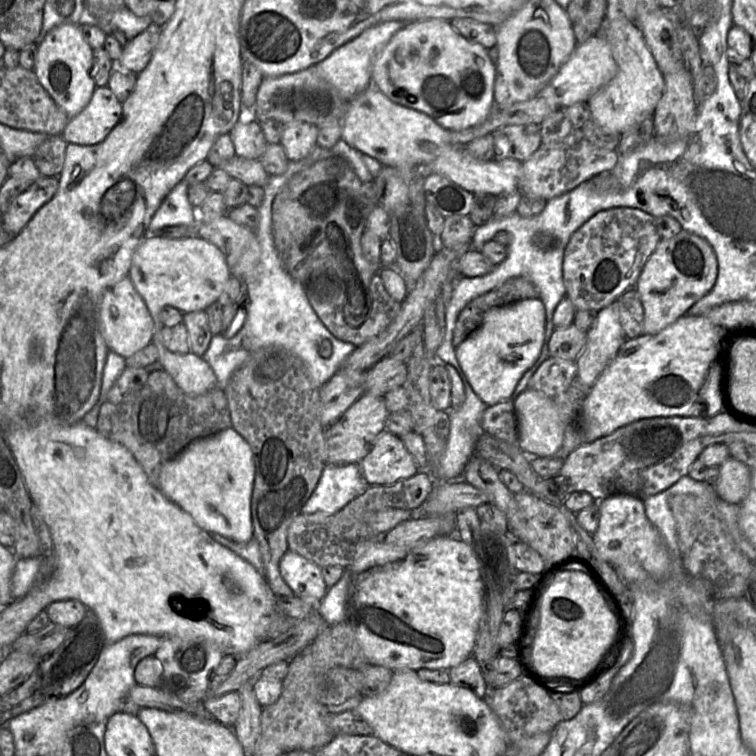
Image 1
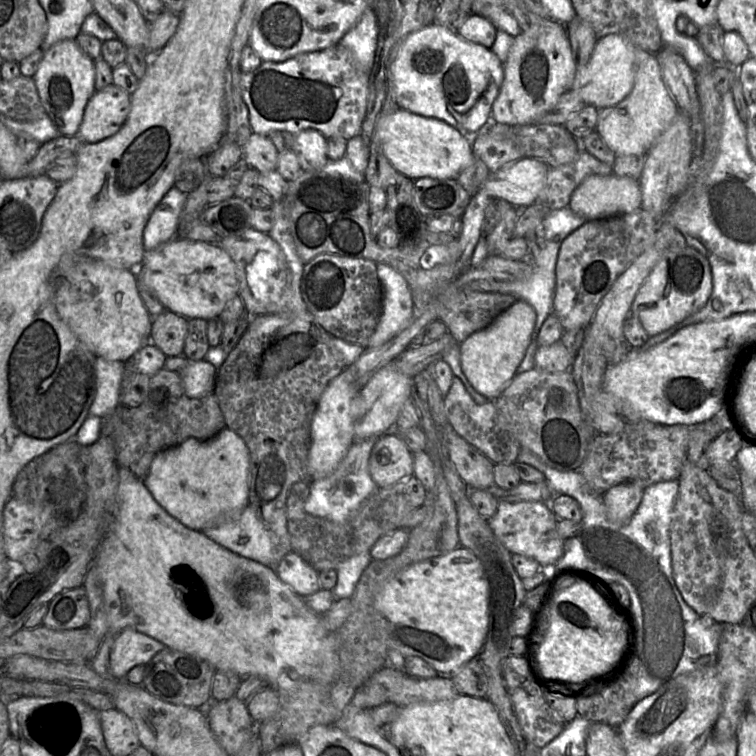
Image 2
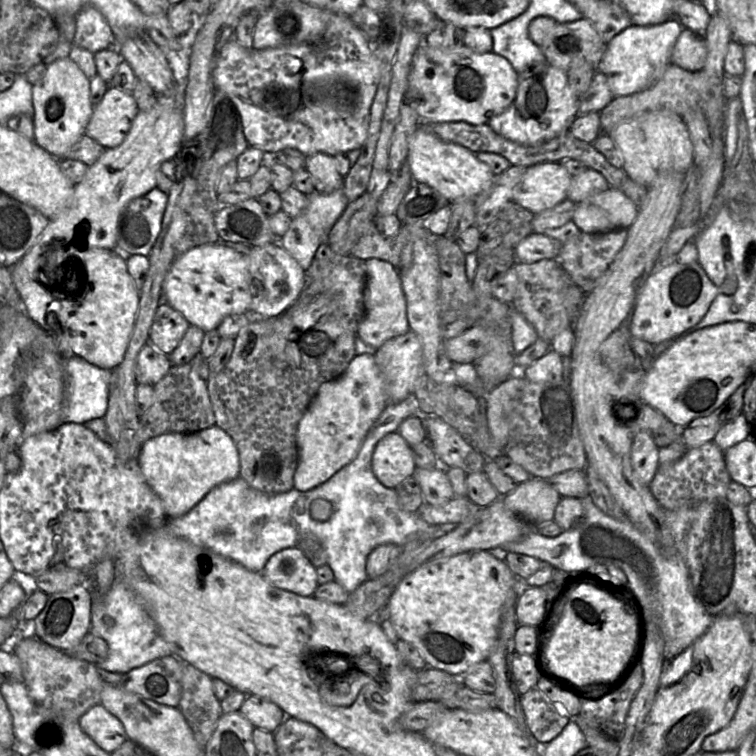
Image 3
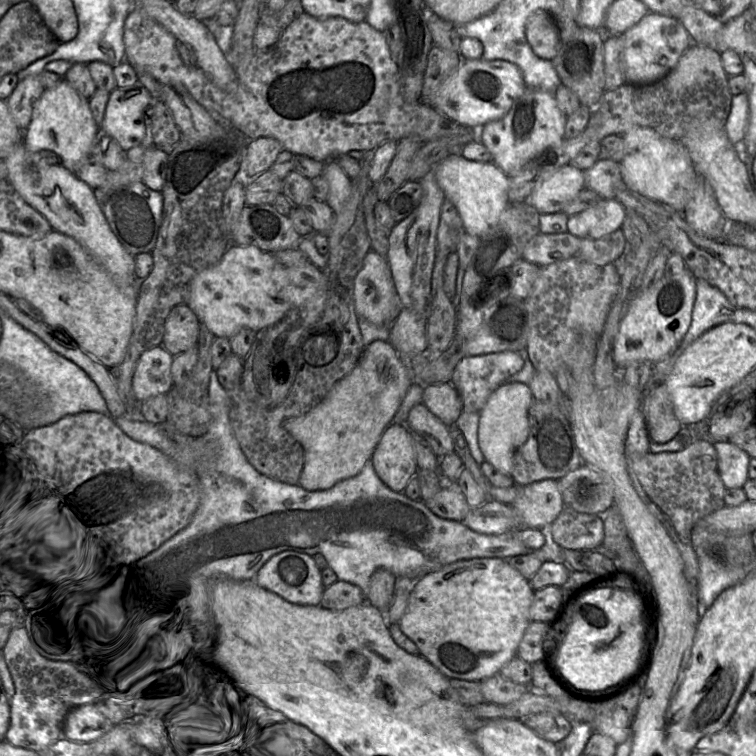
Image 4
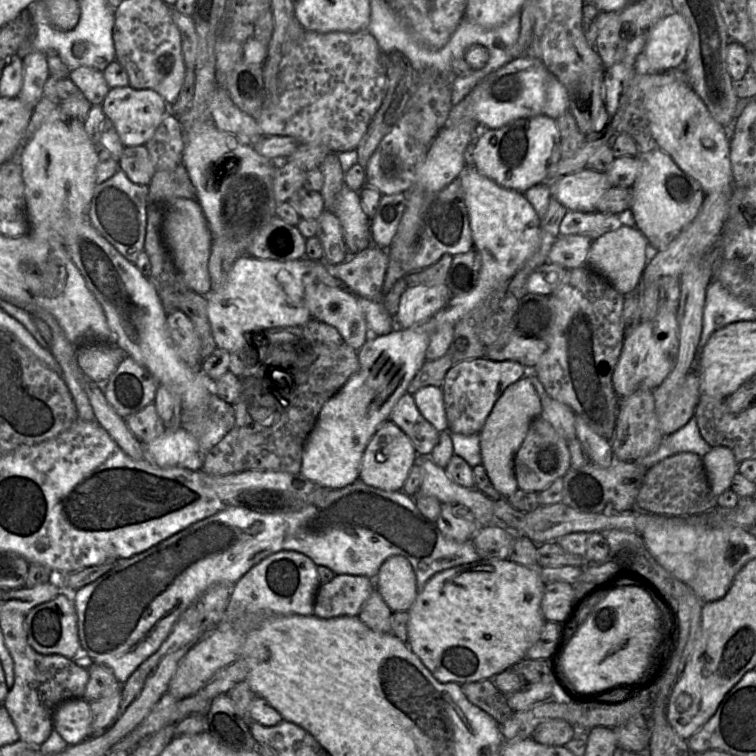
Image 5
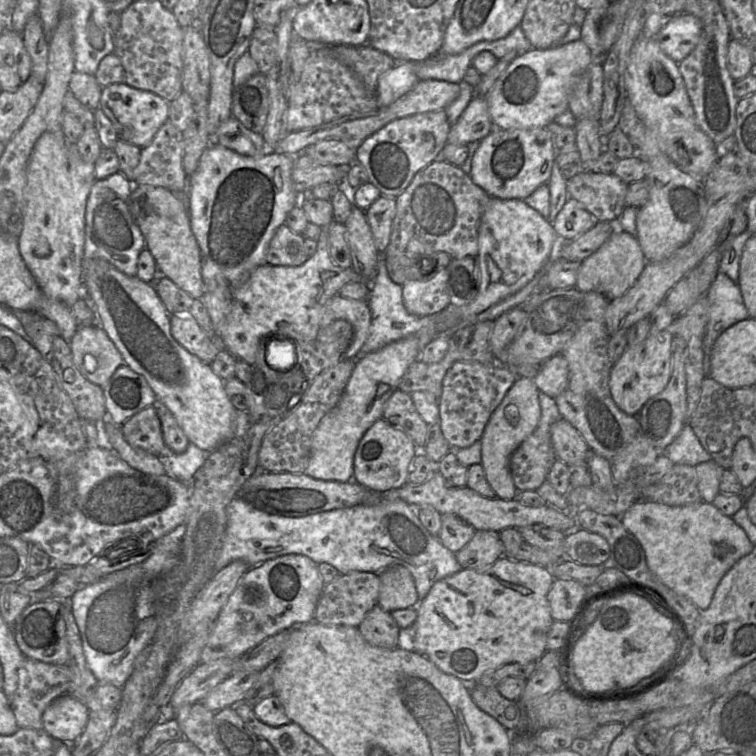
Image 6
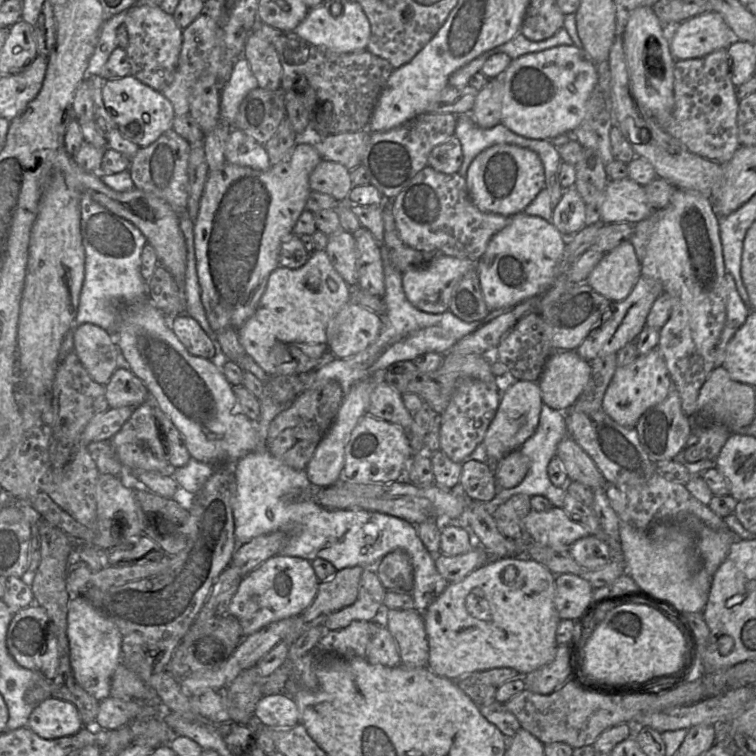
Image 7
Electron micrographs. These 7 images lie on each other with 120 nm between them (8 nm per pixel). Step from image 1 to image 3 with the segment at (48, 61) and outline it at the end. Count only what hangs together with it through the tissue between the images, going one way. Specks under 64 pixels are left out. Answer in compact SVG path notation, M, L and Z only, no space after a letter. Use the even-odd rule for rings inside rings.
M65 57L46 66L44 77L33 85L34 142L57 159L65 155L86 132L93 112L90 97L90 79L79 66Z

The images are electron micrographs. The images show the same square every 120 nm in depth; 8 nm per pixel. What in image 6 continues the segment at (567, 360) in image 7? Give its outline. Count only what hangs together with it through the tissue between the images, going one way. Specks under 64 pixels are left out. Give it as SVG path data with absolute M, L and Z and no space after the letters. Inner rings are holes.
M561 353L552 356L541 364L533 380L540 392L555 399L568 386L569 368L567 360Z

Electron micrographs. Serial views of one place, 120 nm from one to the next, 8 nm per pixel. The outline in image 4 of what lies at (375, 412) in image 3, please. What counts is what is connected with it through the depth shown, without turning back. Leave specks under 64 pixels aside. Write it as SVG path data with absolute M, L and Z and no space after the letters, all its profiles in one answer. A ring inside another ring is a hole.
M375 340L365 346L352 371L337 382L318 405L285 423L286 430L301 444L304 451L303 468L297 485L306 491L324 491L357 475L371 459L373 450L385 429L392 423L411 385L412 369L388 341Z

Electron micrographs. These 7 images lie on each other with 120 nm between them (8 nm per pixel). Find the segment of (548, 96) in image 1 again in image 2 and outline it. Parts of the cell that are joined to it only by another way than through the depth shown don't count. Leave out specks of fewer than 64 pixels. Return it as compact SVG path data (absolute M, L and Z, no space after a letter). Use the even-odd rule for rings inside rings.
M610 34L597 39L588 63L577 68L571 91L577 93L586 105L597 109L611 107L621 102L634 86L635 48L636 46L619 34Z

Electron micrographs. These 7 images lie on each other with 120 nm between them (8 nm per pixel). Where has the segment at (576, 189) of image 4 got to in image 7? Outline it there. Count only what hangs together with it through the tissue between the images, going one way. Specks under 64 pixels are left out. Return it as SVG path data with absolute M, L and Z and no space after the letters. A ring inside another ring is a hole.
M625 178L617 181L609 180L599 208L599 218L605 224L636 224L649 218L654 212L644 187Z

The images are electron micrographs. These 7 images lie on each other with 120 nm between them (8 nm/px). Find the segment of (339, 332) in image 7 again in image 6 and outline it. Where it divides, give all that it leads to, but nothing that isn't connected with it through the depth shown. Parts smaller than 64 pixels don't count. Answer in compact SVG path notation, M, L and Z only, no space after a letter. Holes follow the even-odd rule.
M340 295L332 297L322 310L320 328L336 320L346 320L353 326L353 338L344 357L351 360L358 359L359 352L369 336L371 325L371 311L367 302Z

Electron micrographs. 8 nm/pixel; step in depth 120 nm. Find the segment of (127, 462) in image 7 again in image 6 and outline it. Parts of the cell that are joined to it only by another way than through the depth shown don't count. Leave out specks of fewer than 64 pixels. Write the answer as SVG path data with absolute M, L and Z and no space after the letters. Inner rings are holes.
M149 406L121 425L126 441L133 447L143 449L155 456L170 452L166 447L161 423L153 406Z

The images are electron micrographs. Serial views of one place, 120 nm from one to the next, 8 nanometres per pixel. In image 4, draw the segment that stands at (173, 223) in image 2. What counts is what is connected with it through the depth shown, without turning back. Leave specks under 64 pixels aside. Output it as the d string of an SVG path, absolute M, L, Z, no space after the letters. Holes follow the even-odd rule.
M139 181L119 187L98 187L94 189L94 194L109 227L125 250L132 256L150 253L155 246L162 220L161 191L152 190Z

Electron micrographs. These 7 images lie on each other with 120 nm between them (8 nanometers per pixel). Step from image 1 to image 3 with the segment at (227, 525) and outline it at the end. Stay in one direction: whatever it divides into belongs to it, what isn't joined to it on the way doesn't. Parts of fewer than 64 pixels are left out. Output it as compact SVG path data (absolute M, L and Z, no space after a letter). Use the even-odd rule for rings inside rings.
M214 425L195 433L168 433L142 444L138 457L146 482L162 500L169 519L188 513L213 488L240 476L240 460L233 439Z

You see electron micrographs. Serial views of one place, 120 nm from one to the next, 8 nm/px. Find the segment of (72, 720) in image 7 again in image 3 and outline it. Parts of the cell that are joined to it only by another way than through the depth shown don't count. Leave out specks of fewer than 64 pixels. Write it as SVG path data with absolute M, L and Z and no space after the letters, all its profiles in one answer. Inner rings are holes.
M101 703L86 710L79 717L78 723L83 732L109 754L128 739L122 722L107 711Z

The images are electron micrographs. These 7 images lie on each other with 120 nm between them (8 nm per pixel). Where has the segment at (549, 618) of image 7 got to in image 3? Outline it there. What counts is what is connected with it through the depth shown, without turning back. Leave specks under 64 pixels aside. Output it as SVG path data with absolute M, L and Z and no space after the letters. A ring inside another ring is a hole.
M468 551L449 558L439 559L418 567L396 587L388 602L389 618L398 636L410 642L418 649L427 662L428 667L440 669L453 675L462 675L474 664L487 660L497 639L502 606L508 595L517 588L518 584L518 578L502 558L503 554L491 551Z

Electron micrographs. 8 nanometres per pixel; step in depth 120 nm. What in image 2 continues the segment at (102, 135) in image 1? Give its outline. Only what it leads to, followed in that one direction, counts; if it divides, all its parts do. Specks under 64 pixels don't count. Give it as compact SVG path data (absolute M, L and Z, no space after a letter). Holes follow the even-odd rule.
M110 84L96 90L89 99L79 126L78 136L85 143L96 143L115 133L125 123L131 104L131 94Z

